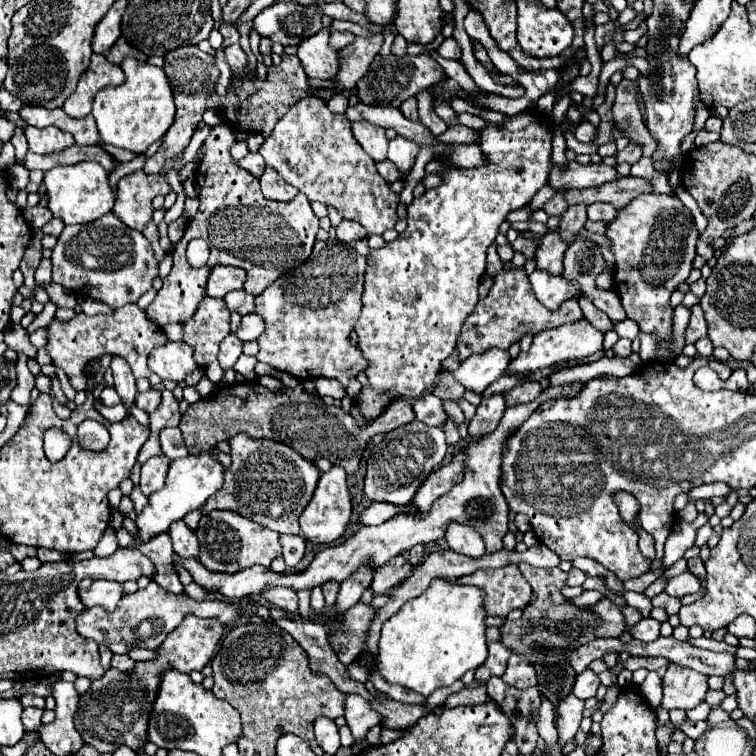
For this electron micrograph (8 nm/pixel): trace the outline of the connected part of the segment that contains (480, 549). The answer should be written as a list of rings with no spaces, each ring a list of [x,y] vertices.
[[[450,523],[446,531],[446,541],[452,551],[468,555],[468,557],[482,557],[484,555],[484,539],[482,535],[468,525]]]

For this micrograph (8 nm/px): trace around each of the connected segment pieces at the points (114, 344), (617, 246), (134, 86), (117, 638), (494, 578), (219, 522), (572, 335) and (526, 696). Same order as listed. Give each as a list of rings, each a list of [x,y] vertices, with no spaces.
[[[128,303],[120,309],[116,309],[112,315],[76,315],[72,321],[68,323],[60,323],[60,321],[52,321],[52,325],[48,327],[48,353],[52,357],[52,363],[56,367],[62,367],[64,373],[72,379],[72,387],[76,391],[84,391],[86,389],[86,369],[88,363],[96,357],[100,357],[102,353],[116,353],[120,357],[124,357],[130,367],[132,373],[136,377],[148,377],[150,369],[148,369],[148,355],[154,347],[160,347],[168,341],[168,337],[162,333],[160,327],[156,327],[156,323],[152,323],[146,313],[136,305],[136,303]]]
[[[640,195],[632,199],[628,207],[618,211],[616,219],[606,229],[606,239],[610,241],[610,251],[616,257],[614,291],[620,295],[620,301],[628,311],[628,319],[636,321],[642,333],[654,335],[658,341],[656,361],[670,363],[676,357],[670,349],[674,339],[674,309],[670,307],[670,295],[688,279],[696,257],[698,229],[690,209],[672,195]]]
[[[126,57],[120,67],[126,75],[126,81],[118,87],[102,89],[94,97],[92,115],[96,119],[96,125],[104,143],[130,149],[134,153],[144,153],[172,125],[172,119],[174,119],[172,87],[162,67],[154,67],[134,57]]]
[[[150,581],[146,589],[140,589],[132,595],[124,595],[124,601],[120,601],[120,607],[116,611],[108,613],[102,607],[84,609],[78,619],[78,633],[86,639],[94,639],[96,643],[106,643],[112,653],[126,653],[130,647],[144,647],[144,649],[156,649],[166,639],[170,631],[174,631],[186,615],[196,615],[204,619],[218,619],[222,625],[234,625],[244,615],[244,601],[196,601],[188,597],[186,593],[174,595],[166,589],[162,589],[158,583]]]
[[[506,565],[502,569],[478,569],[472,575],[458,579],[458,583],[480,587],[486,593],[484,605],[488,615],[500,617],[506,617],[514,609],[524,609],[532,591],[516,565]]]
[[[212,511],[210,515],[200,519],[196,529],[196,537],[200,541],[200,563],[214,573],[238,573],[252,565],[270,567],[270,563],[282,555],[280,535],[270,531],[268,527],[254,523],[236,511]]]
[[[580,319],[580,321],[572,323],[572,325],[540,331],[540,335],[536,335],[534,341],[532,341],[530,351],[528,353],[520,353],[520,357],[514,359],[508,369],[510,371],[536,371],[536,369],[550,367],[552,363],[558,363],[558,361],[588,357],[588,355],[600,351],[602,343],[604,343],[604,335],[598,329],[594,329],[586,319]]]
[[[500,677],[490,679],[486,683],[488,697],[502,709],[502,713],[510,719],[514,735],[520,753],[530,755],[536,747],[538,733],[536,733],[536,721],[538,721],[538,709],[540,709],[540,693],[536,687],[532,689],[516,689],[508,687]]]

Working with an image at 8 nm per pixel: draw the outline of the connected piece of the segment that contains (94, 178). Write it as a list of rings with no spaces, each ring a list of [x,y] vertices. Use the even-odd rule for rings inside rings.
[[[92,161],[54,167],[44,177],[44,185],[50,197],[48,209],[52,211],[54,217],[62,219],[66,225],[90,223],[90,221],[100,219],[102,215],[110,213],[116,203],[116,195],[108,183],[108,175],[110,173],[100,163],[92,163]]]

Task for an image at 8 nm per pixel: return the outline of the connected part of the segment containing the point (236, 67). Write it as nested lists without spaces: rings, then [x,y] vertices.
[[[230,45],[226,51],[226,63],[230,65],[232,71],[232,79],[230,79],[230,87],[228,93],[224,97],[218,95],[210,95],[206,99],[206,109],[214,109],[222,115],[222,119],[234,125],[236,131],[244,131],[244,133],[260,133],[264,137],[268,137],[274,129],[274,125],[278,123],[278,119],[282,115],[288,113],[288,109],[292,105],[296,105],[300,99],[314,95],[314,87],[310,87],[307,75],[302,71],[302,65],[296,55],[284,55],[280,65],[272,65],[268,67],[266,79],[260,79],[256,69],[248,71],[248,57],[246,53],[240,49],[240,45]]]

